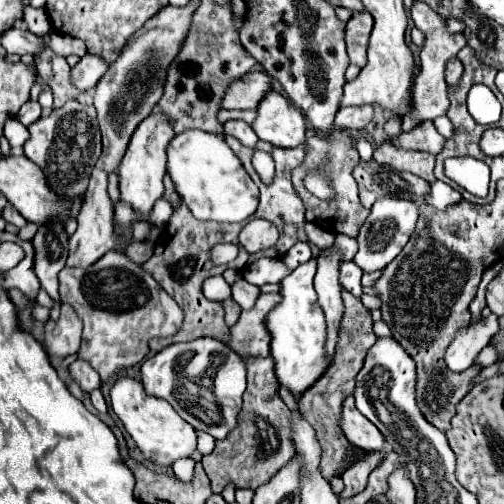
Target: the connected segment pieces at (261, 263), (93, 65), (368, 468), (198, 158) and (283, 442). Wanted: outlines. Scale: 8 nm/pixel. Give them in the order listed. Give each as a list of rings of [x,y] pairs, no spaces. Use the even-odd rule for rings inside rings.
[[[260,258],[254,264],[250,264],[244,278],[256,286],[262,286],[262,284],[276,284],[288,274],[290,274],[290,268],[284,266],[280,258]]]
[[[86,54],[74,68],[72,68],[72,80],[74,86],[78,86],[80,90],[90,90],[98,84],[98,80],[106,74],[108,70],[108,62],[102,56],[94,56],[94,54]]]
[[[378,452],[378,454],[368,454],[362,462],[350,466],[344,474],[342,474],[342,480],[344,480],[344,492],[346,492],[346,498],[348,496],[354,496],[358,492],[362,492],[362,488],[366,486],[366,480],[368,480],[368,474],[376,468],[376,464],[382,460],[384,452]]]
[[[186,130],[174,136],[168,144],[168,174],[172,176],[176,192],[198,220],[242,222],[258,208],[258,186],[226,144],[224,136],[204,130]]]
[[[264,358],[244,362],[248,368],[248,388],[244,392],[244,406],[238,414],[238,426],[226,440],[216,440],[214,450],[200,460],[210,478],[214,494],[220,494],[228,484],[256,490],[294,456],[294,446],[290,444],[290,410],[278,394],[280,384],[274,380],[272,360]]]

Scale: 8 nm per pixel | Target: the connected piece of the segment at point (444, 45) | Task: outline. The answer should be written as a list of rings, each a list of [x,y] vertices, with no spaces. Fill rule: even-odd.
[[[414,2],[410,8],[410,16],[412,16],[416,28],[420,28],[424,32],[426,40],[424,40],[424,46],[420,50],[420,74],[414,80],[414,114],[410,114],[410,116],[406,116],[406,120],[402,120],[404,130],[412,130],[420,122],[444,116],[448,112],[450,98],[448,98],[448,84],[444,80],[446,62],[452,56],[456,56],[462,46],[466,46],[464,34],[448,32],[446,18],[440,16],[438,12],[434,12],[426,2]]]

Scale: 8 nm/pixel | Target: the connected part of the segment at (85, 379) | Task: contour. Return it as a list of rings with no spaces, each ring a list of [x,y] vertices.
[[[74,360],[74,362],[70,364],[70,376],[78,382],[78,386],[80,386],[86,394],[90,394],[92,390],[98,390],[98,388],[102,386],[98,372],[96,372],[90,364],[86,364],[84,360]]]

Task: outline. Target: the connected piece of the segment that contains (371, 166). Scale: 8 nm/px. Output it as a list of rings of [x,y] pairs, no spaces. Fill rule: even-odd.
[[[374,158],[354,168],[354,180],[358,182],[360,202],[364,208],[372,208],[372,204],[382,196],[402,196],[422,202],[430,184],[414,174],[398,172],[386,164],[378,164]]]

